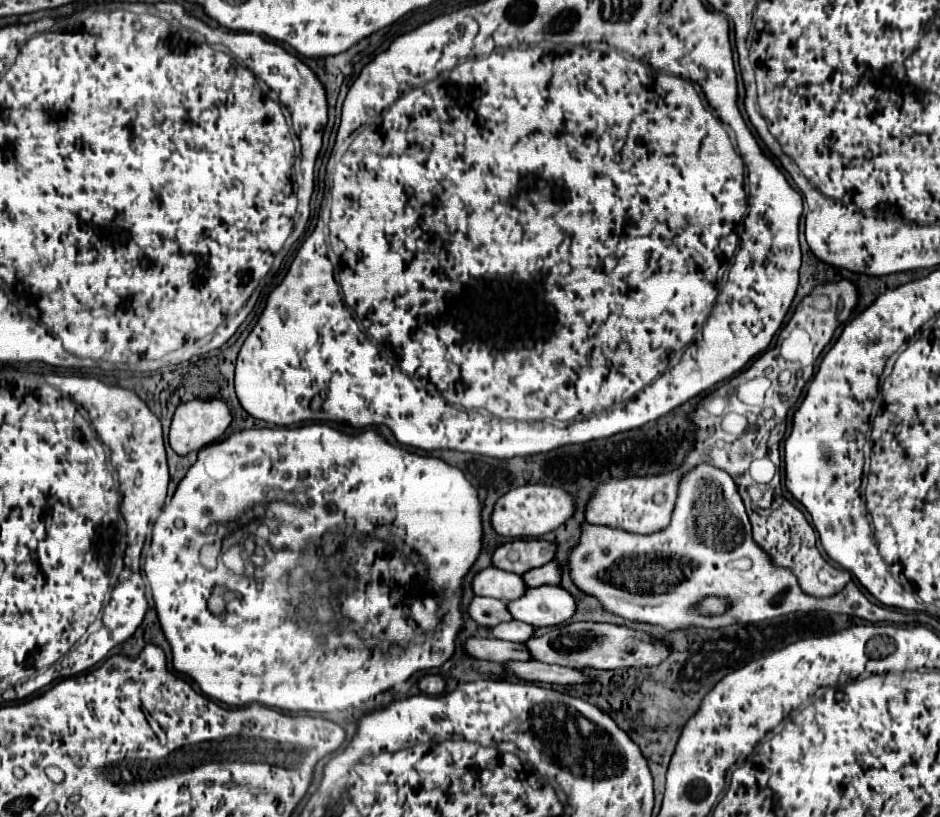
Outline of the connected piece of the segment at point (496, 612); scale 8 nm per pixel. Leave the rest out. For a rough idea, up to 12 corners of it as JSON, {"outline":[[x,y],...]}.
{"outline":[[472,597],[466,611],[482,627],[512,619],[506,603]]}

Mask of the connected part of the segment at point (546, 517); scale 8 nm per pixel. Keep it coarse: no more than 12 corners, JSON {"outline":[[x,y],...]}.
{"outline":[[524,485],[496,501],[504,537],[540,537],[570,519],[562,489]]}

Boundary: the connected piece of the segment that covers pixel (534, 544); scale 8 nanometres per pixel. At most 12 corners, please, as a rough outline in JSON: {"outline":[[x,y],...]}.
{"outline":[[516,539],[498,545],[492,567],[526,573],[552,561],[554,543]]}

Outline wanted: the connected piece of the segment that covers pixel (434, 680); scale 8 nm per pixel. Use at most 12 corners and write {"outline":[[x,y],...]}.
{"outline":[[422,675],[416,681],[418,689],[428,695],[444,691],[440,675]]}

